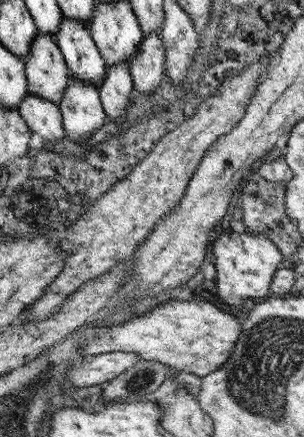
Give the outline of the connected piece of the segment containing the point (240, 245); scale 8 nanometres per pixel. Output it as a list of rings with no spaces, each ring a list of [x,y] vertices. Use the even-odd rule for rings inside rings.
[[[227,230],[213,242],[211,260],[213,260],[215,272],[217,272],[215,286],[217,286],[219,300],[231,308],[241,308],[243,300],[261,298],[267,294],[267,290],[271,288],[271,280],[281,266],[283,256],[281,256],[279,248],[259,232],[235,234],[235,232]]]

